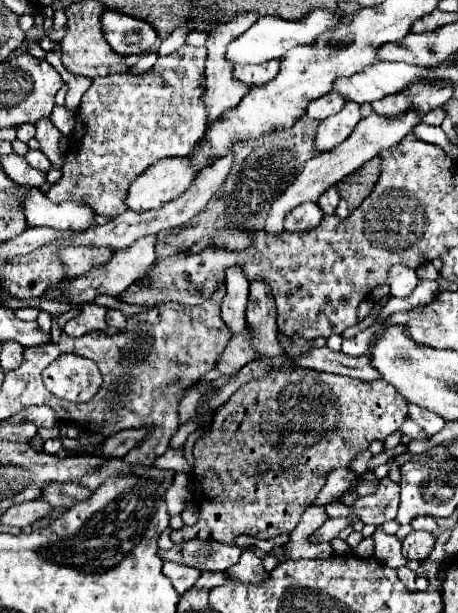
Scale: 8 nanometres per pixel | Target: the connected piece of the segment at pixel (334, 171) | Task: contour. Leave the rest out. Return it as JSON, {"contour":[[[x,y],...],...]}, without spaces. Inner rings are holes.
{"contour":[[[409,111],[397,119],[387,119],[387,117],[377,117],[375,113],[371,113],[369,117],[361,119],[357,123],[357,127],[353,129],[353,133],[339,145],[339,149],[333,149],[333,153],[319,153],[317,157],[309,159],[303,167],[303,171],[297,175],[297,179],[287,187],[287,191],[277,197],[277,201],[271,205],[269,213],[267,213],[267,221],[265,221],[265,231],[271,235],[279,235],[283,231],[283,223],[285,217],[301,203],[315,203],[329,187],[333,187],[335,183],[339,183],[345,175],[353,173],[355,169],[359,169],[363,163],[367,163],[369,159],[377,157],[383,149],[389,149],[393,145],[397,145],[407,133],[413,131],[417,123],[417,113]]]}

